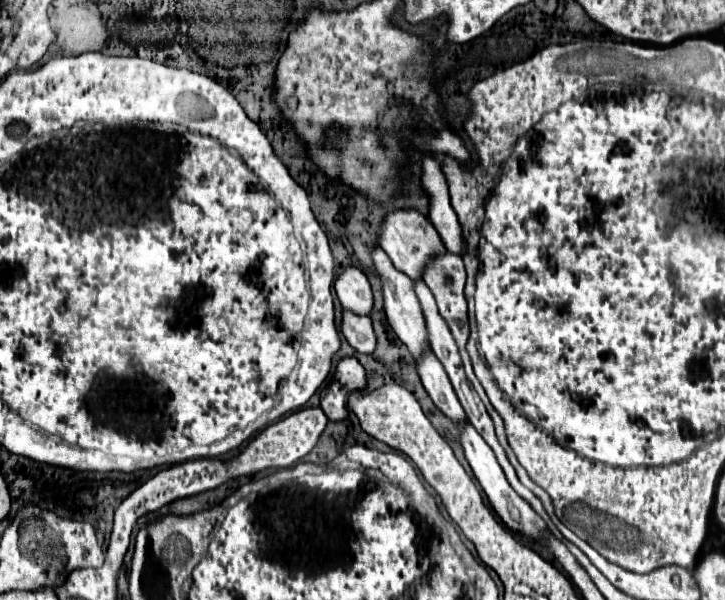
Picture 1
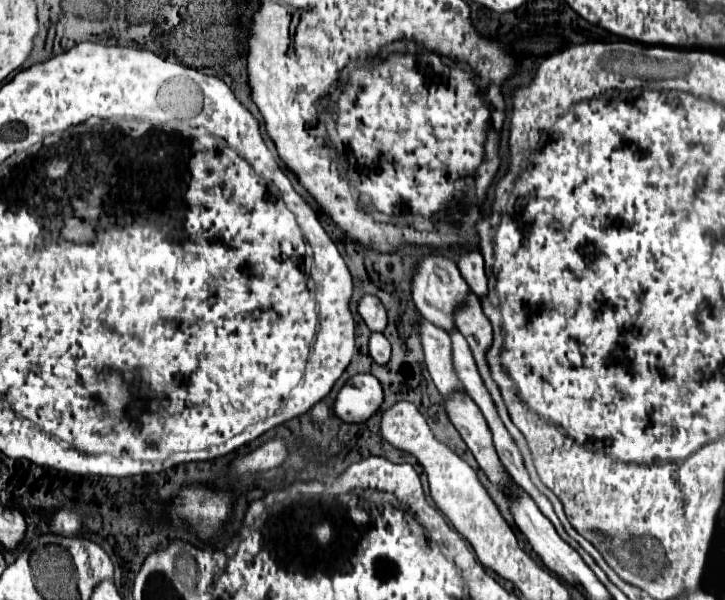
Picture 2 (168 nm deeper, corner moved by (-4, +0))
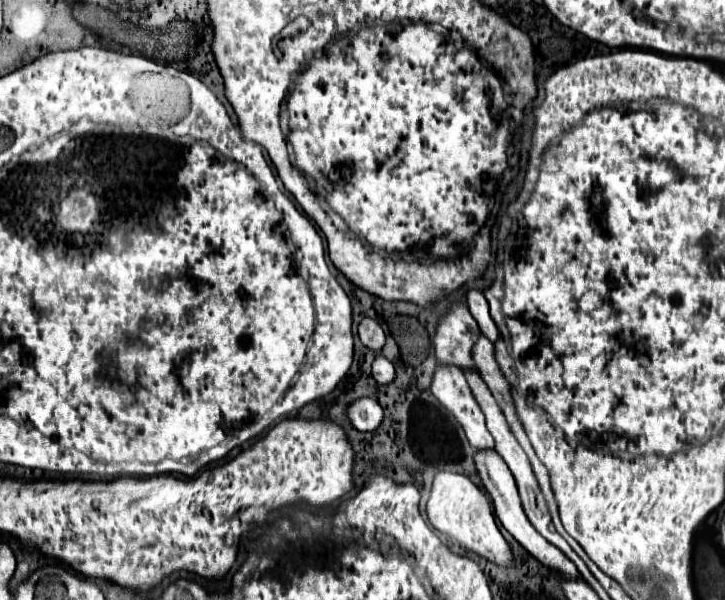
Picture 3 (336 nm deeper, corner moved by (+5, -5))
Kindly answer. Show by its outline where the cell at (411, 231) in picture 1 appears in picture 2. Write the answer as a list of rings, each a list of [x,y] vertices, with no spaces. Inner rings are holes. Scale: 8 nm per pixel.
[[[427,256],[419,262],[415,278],[413,278],[413,302],[421,316],[431,324],[443,330],[455,330],[455,312],[465,306],[465,298],[469,294],[469,286],[463,280],[459,268],[447,260],[445,256]]]

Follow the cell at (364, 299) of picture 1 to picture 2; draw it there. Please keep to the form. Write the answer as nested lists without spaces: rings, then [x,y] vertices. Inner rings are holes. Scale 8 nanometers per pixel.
[[[363,296],[359,300],[357,312],[361,314],[361,318],[365,320],[367,328],[373,332],[383,332],[387,326],[387,312],[381,304],[381,300],[377,296]]]

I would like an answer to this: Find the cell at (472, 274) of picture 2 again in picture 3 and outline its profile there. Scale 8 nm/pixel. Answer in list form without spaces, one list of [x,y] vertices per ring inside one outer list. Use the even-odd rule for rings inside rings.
[[[468,289],[466,301],[468,301],[472,317],[480,325],[480,331],[484,331],[484,335],[488,335],[488,339],[494,343],[498,339],[498,329],[496,329],[490,313],[488,313],[488,301],[486,301],[486,297],[478,289]]]

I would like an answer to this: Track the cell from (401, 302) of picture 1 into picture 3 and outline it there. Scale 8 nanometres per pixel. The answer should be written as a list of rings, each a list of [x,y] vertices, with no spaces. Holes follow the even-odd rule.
[[[436,361],[430,391],[462,425],[472,447],[476,449],[492,447],[492,435],[484,425],[484,415],[478,403],[472,399],[472,393],[468,391],[464,373],[456,365]]]

